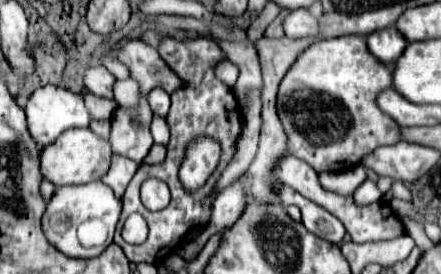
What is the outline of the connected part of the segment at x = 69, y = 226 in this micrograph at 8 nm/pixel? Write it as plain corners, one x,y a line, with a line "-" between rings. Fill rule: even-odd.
89,182
81,186
61,186
55,190
43,214
43,232
47,240
65,256
93,258
101,254
111,242
121,214
121,202
103,182

